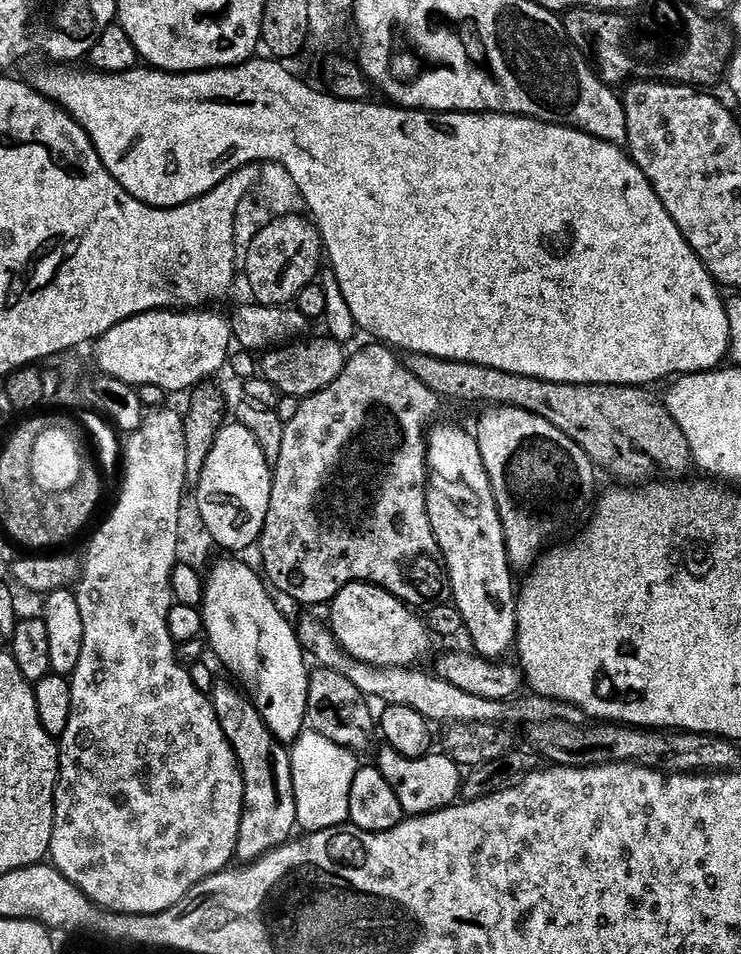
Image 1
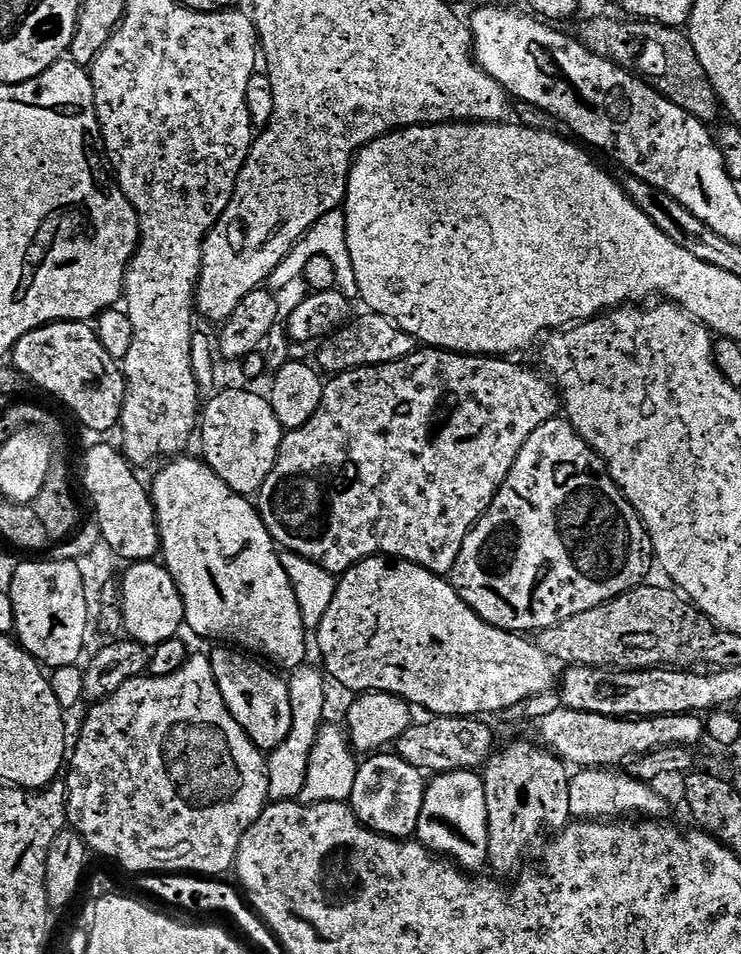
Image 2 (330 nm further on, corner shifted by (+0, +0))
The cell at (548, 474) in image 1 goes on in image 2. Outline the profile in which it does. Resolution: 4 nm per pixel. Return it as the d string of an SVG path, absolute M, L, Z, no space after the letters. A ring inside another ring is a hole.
M557 418L538 426L538 430L534 430L534 434L530 434L526 446L522 446L510 474L496 491L496 496L490 502L490 506L483 516L477 520L476 527L468 531L468 537L462 542L462 550L456 559L450 583L466 602L466 606L470 606L470 610L477 612L490 626L517 634L535 634L550 626L558 626L578 614L586 614L586 610L594 610L598 606L618 598L631 588L641 587L647 581L644 579L647 578L651 568L654 568L652 543L640 520L640 515L636 513L634 506L630 506L627 498L620 493L620 488L612 480L612 475L609 474L602 457L572 429L572 425L568 423L567 419Z

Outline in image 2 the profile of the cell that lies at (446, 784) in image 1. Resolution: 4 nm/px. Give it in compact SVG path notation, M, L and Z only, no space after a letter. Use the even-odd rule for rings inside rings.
M479 771L442 772L433 775L427 781L422 802L422 814L418 814L418 826L415 839L429 852L440 858L447 858L451 863L467 870L479 873L480 867L488 864L488 819L486 818L486 790Z

